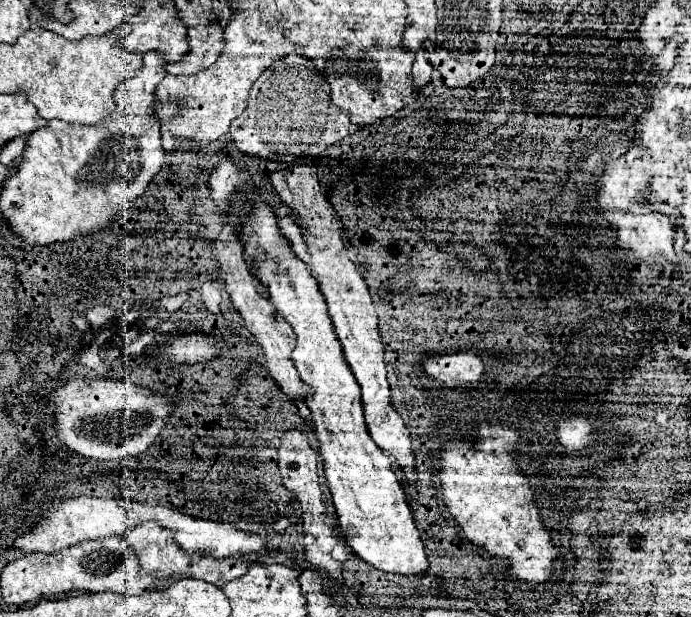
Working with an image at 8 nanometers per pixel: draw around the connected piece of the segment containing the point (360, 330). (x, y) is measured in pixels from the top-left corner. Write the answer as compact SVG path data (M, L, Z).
M302 163L292 169L278 169L270 173L270 181L280 201L294 213L298 227L302 229L302 239L308 249L308 265L324 293L328 303L328 311L336 329L336 335L342 343L346 361L362 387L362 405L366 415L366 425L374 441L380 449L386 449L396 465L404 471L406 479L416 481L414 473L414 457L410 433L404 427L400 415L390 407L390 387L386 383L386 365L384 365L384 347L378 333L376 311L360 275L356 263L348 257L348 247L344 241L344 233L338 217L334 215L334 207L328 203L324 193L320 191L320 181L316 175L316 167L312 163Z

